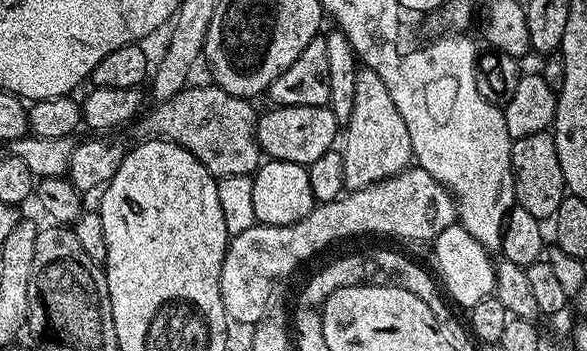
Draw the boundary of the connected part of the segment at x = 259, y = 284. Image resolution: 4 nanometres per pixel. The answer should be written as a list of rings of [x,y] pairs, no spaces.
[[[415,164],[381,182],[361,190],[345,193],[332,202],[322,202],[305,218],[285,226],[255,225],[228,239],[222,260],[220,291],[229,319],[252,328],[273,301],[272,289],[279,278],[292,274],[319,250],[339,238],[356,238],[359,234],[385,234],[388,238],[405,238],[408,242],[431,243],[442,228],[457,221],[456,199],[430,172]]]

